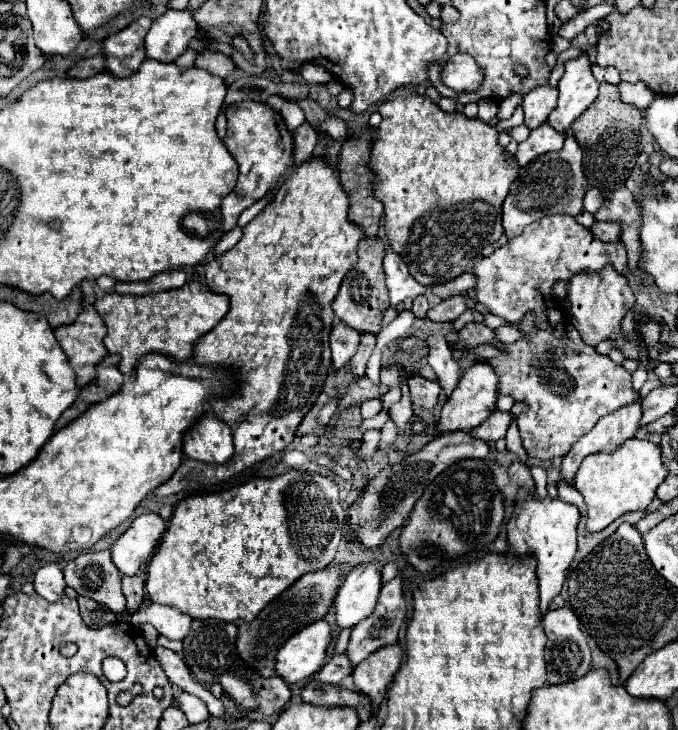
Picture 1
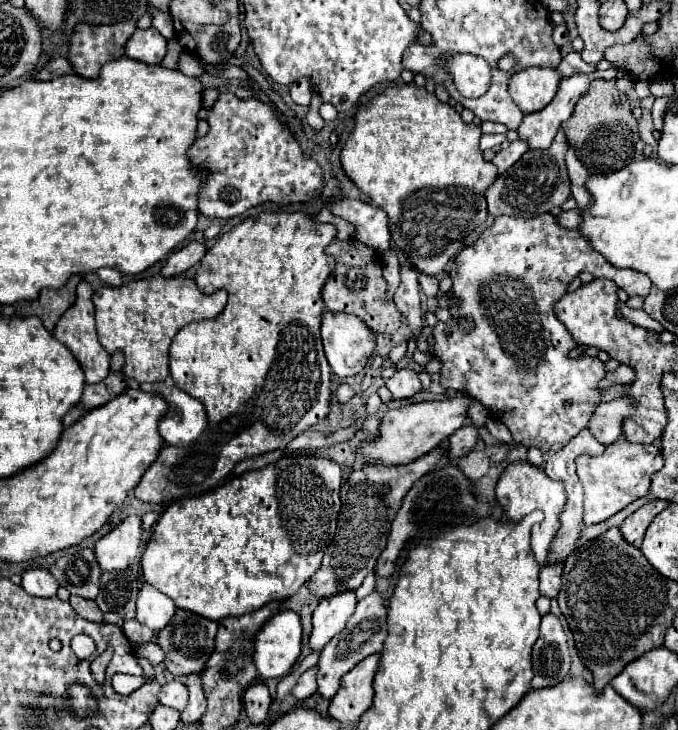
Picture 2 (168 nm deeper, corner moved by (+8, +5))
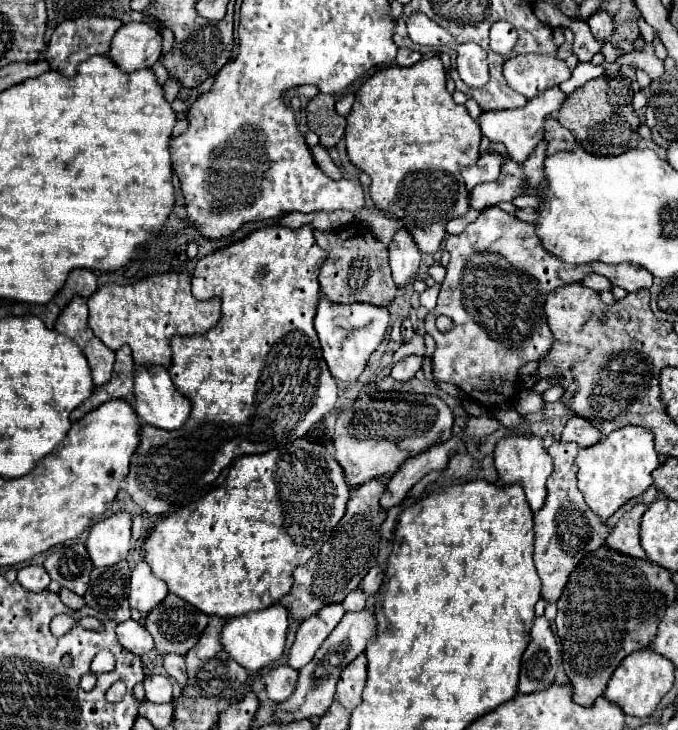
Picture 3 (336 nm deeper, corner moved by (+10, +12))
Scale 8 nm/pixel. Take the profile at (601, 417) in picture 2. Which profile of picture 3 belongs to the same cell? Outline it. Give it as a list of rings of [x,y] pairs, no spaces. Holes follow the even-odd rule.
[[[570,416],[560,440],[562,442],[574,442],[580,448],[588,448],[588,446],[598,444],[600,432],[588,420],[584,420],[580,416]]]

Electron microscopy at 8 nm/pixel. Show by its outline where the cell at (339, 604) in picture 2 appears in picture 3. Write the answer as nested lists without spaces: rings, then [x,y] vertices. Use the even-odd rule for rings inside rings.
[[[328,604],[318,614],[304,620],[300,624],[300,628],[296,632],[296,640],[290,648],[288,666],[296,668],[296,670],[306,666],[314,658],[314,654],[322,646],[322,642],[328,638],[328,634],[336,628],[336,624],[344,616],[344,612],[346,610],[342,604]]]

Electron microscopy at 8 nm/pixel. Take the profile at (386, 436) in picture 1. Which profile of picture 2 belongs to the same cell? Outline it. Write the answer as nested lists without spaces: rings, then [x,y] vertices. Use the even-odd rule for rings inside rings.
[[[398,369],[388,379],[388,389],[392,393],[392,399],[408,399],[408,397],[414,397],[422,389],[422,383],[420,383],[416,371]]]

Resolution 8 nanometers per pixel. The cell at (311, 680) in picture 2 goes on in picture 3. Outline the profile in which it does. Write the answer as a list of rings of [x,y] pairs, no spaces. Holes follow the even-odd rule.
[[[290,666],[272,668],[266,674],[266,692],[268,692],[268,698],[274,700],[274,702],[284,702],[294,692],[296,678],[298,678],[298,672],[292,670]]]

